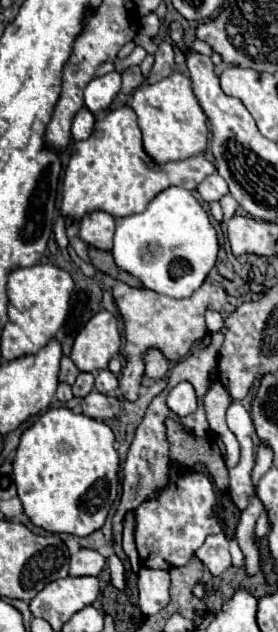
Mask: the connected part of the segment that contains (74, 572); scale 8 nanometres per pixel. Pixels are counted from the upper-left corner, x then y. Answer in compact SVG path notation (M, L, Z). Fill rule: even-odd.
M81 548L77 554L71 556L69 574L71 576L97 576L103 570L103 566L105 566L105 558L99 552Z

